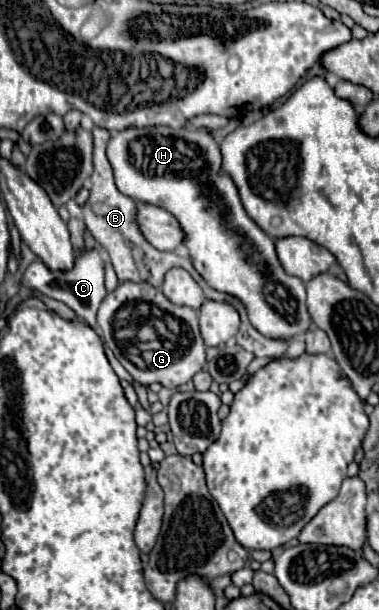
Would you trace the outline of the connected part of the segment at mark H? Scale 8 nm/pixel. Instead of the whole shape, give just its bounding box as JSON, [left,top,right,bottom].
[106,126,312,340]

